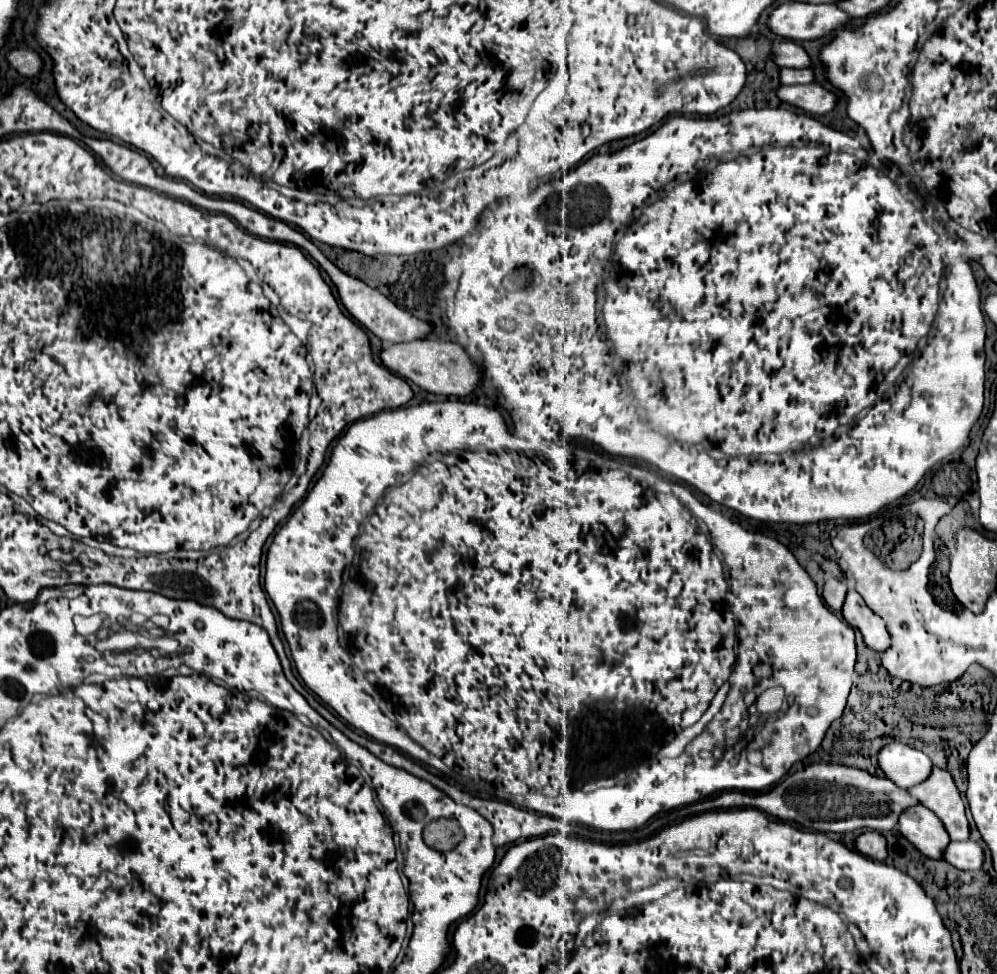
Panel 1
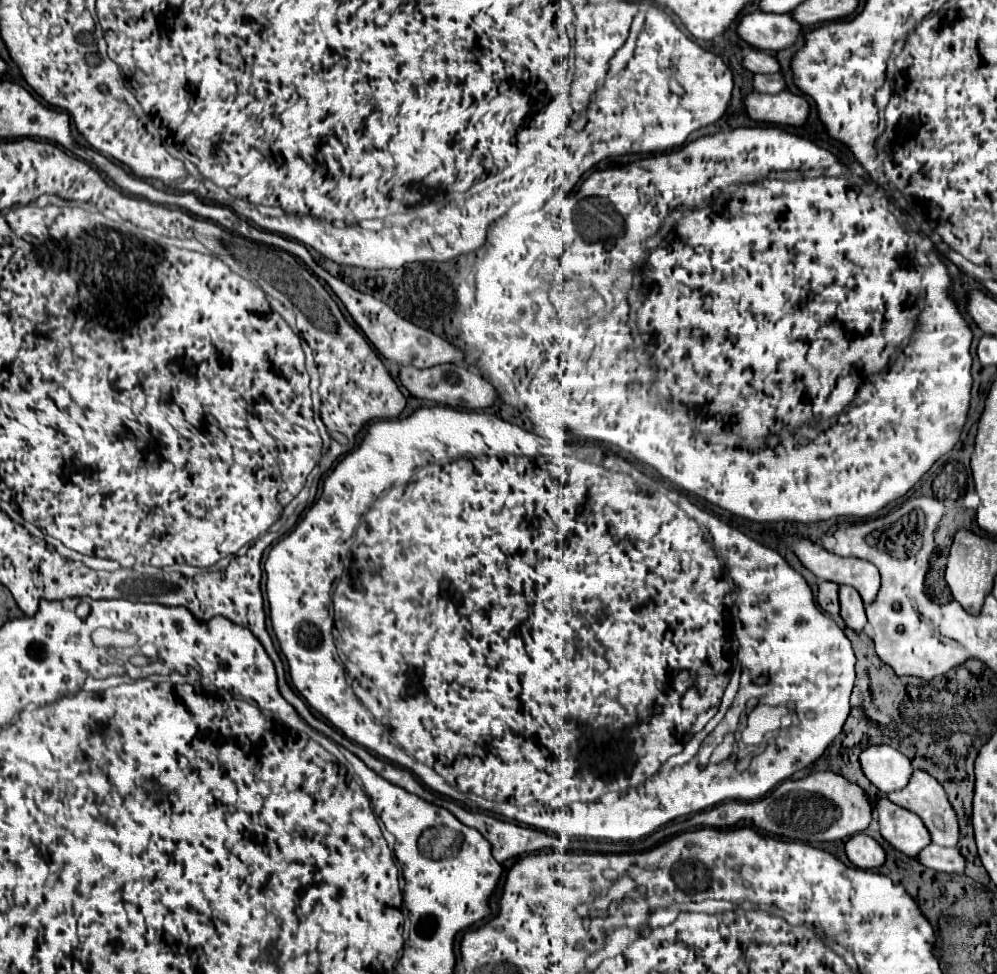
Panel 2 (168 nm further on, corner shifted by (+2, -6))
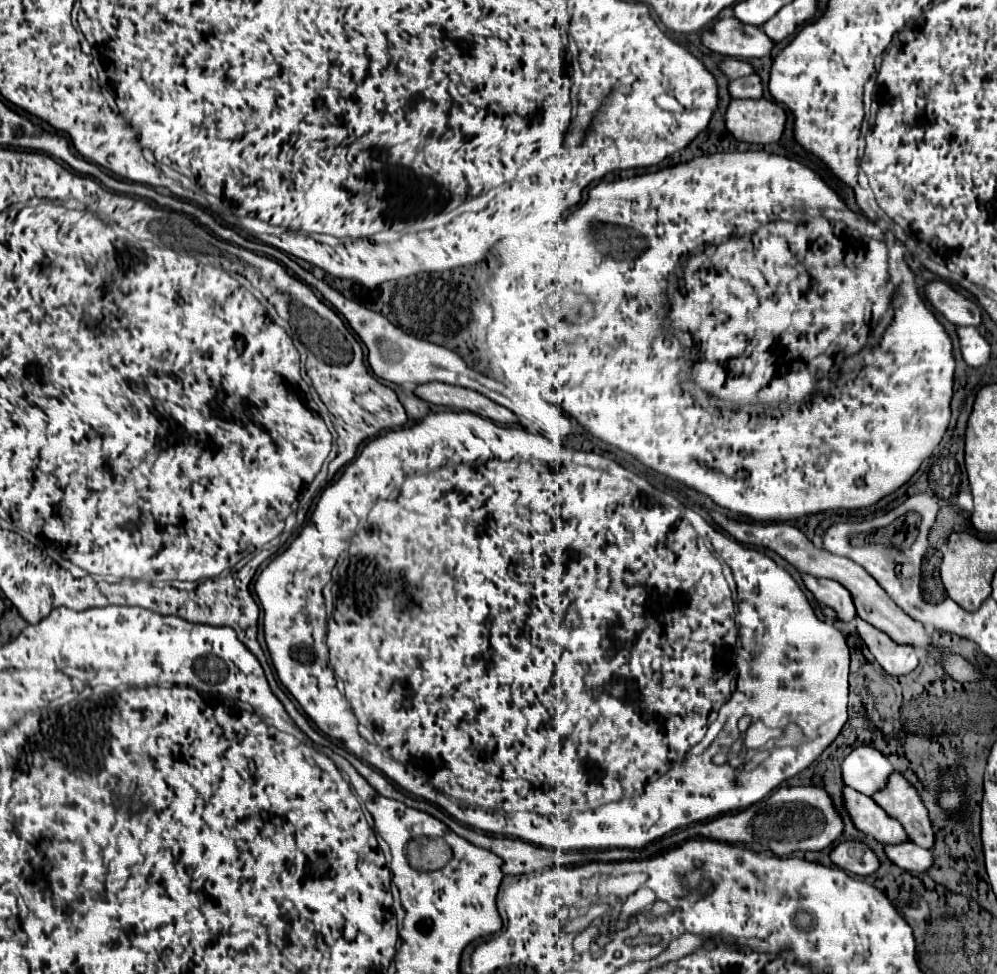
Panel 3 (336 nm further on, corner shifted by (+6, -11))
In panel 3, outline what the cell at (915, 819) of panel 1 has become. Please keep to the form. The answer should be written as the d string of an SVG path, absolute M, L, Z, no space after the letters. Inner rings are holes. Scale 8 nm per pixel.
M842 787L842 801L858 831L872 835L882 845L906 841L902 825L896 819L890 819L886 811L882 811L882 807L872 801L872 797L866 797L850 787Z

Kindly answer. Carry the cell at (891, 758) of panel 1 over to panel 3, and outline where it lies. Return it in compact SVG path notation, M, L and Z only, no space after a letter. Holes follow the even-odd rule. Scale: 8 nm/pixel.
M856 747L842 761L844 785L848 785L864 795L872 795L874 791L882 789L892 771L894 769L888 763L888 759L872 747Z

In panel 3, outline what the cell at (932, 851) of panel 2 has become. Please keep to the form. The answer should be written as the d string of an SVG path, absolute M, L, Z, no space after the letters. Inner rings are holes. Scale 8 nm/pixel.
M904 841L898 845L884 845L884 853L894 865L906 871L926 873L926 869L932 865L932 853L910 841Z

